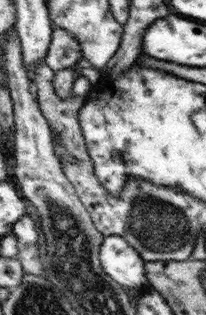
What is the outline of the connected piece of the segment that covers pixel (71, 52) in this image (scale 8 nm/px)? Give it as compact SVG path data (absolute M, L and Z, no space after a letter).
M52 25L50 40L43 60L54 73L71 69L83 56L80 43L67 30Z

